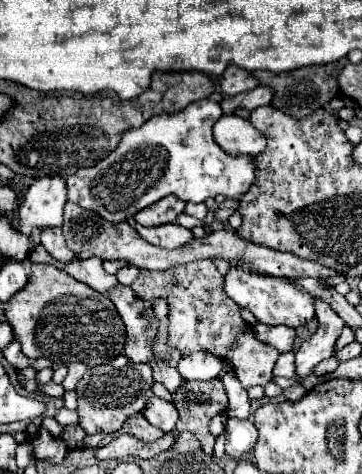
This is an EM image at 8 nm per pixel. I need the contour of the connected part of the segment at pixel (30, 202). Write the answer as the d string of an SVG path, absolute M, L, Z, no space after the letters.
M58 175L36 179L20 205L18 231L32 235L34 229L60 227L66 201L66 179Z

